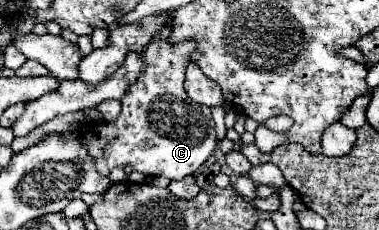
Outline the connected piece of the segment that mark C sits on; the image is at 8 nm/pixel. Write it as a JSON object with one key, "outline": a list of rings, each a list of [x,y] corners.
{"outline":[[[196,41],[150,43],[146,49],[146,73],[126,91],[122,111],[112,123],[96,123],[82,127],[82,141],[96,159],[96,169],[104,175],[114,167],[132,165],[146,177],[164,175],[168,179],[184,179],[192,175],[216,149],[216,129],[206,105],[190,101],[182,83],[186,67],[192,63]]]}

